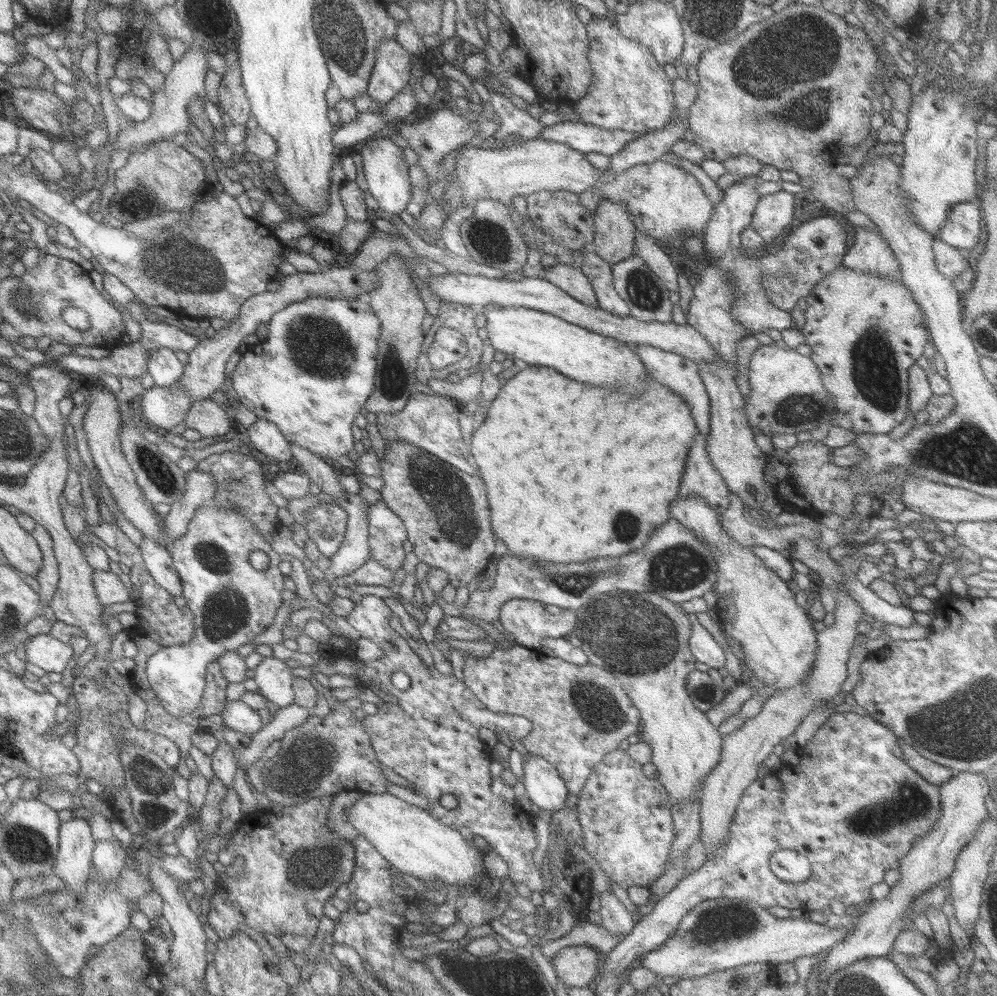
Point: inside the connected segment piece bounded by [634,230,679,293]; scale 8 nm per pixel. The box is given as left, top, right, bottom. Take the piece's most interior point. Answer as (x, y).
(651, 253)

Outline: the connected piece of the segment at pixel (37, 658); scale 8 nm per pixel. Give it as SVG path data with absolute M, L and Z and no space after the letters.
M50 634L34 635L26 645L25 662L30 662L47 673L62 674L72 657L72 647Z

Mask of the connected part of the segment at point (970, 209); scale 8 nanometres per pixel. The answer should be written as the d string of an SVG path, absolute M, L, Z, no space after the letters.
M964 202L952 206L948 219L939 232L939 239L962 251L972 250L980 238L981 208L977 202Z

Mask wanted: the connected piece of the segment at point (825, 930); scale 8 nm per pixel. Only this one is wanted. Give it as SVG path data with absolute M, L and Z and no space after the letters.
M726 898L704 900L681 918L676 932L668 938L666 943L662 944L662 947L646 953L640 959L639 966L648 968L650 972L654 972L660 978L678 976L683 979L696 978L696 976L704 976L711 972L718 972L718 970L728 970L749 964L773 963L777 966L786 962L790 963L802 956L814 956L822 951L827 951L844 939L854 929L854 925L856 925L856 920L850 922L848 926L834 929L808 920L807 917L804 919L774 917L754 902L738 902Z

